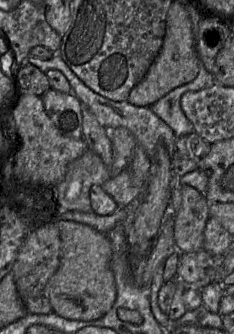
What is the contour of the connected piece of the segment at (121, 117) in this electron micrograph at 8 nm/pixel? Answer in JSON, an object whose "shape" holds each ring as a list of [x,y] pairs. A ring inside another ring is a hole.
{"shape":[[[29,53],[26,63],[38,67],[45,73],[50,69],[61,71],[70,83],[71,92],[80,100],[83,106],[87,107],[93,113],[93,115],[103,127],[106,129],[115,129],[118,127],[124,127],[128,129],[133,135],[136,145],[141,146],[144,149],[151,163],[152,160],[154,160],[157,143],[164,143],[168,149],[172,163],[172,154],[175,152],[176,136],[172,129],[163,120],[161,120],[150,109],[150,107],[135,106],[130,104],[128,101],[112,101],[95,93],[77,77],[77,75],[66,64],[60,54],[55,54],[54,57],[49,60],[42,60],[30,55]]]}

